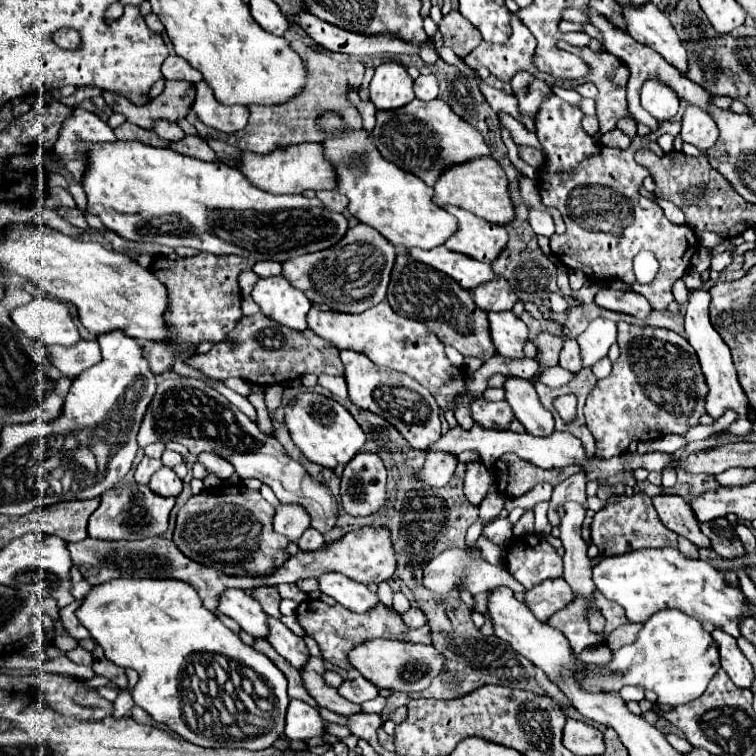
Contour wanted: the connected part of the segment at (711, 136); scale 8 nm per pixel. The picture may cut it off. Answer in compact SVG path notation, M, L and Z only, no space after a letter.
M699 106L687 108L683 116L683 130L681 130L683 142L689 142L701 152L705 152L717 142L718 136L717 124L705 110L701 110Z

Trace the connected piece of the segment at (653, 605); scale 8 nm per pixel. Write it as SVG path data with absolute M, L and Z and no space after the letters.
M645 548L619 556L605 556L599 566L593 568L593 582L605 598L625 608L629 622L637 624L643 624L657 610L675 608L697 618L707 632L725 630L739 638L741 620L755 616L751 600L741 588L727 582L721 570L711 562L687 558L677 548Z

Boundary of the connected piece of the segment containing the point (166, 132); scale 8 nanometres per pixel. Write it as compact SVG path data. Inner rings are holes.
M167 120L157 122L157 126L155 126L153 130L157 132L157 136L161 136L161 138L167 140L167 142L183 140L183 138L185 138L185 134L183 134L183 130L179 128L179 124L173 124L173 122L167 122Z

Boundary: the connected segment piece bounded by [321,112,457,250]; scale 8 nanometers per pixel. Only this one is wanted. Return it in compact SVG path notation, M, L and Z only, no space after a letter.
M331 112L321 116L321 128L327 136L323 142L325 158L335 166L339 176L337 190L349 198L347 210L361 224L375 228L389 244L403 246L405 250L431 250L443 246L445 240L457 232L457 218L433 202L433 188L429 188L421 178L383 160L367 130L345 130L343 118L333 116Z

